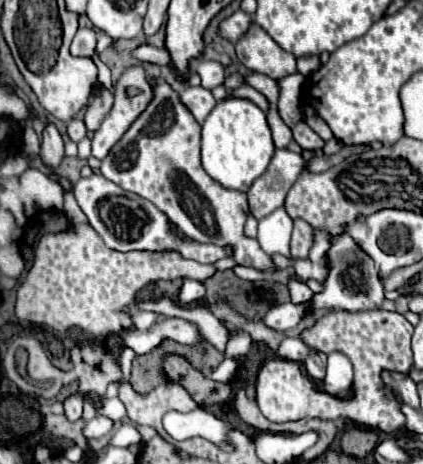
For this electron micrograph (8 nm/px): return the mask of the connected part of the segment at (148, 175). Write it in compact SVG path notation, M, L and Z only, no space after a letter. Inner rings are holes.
M155 80L157 92L153 98L153 104L131 124L129 132L111 148L109 156L101 162L101 174L121 186L127 192L135 192L147 200L151 200L161 212L165 212L181 232L187 236L193 236L193 240L211 242L211 244L237 244L237 252L233 252L233 260L241 266L255 268L259 272L271 274L275 272L275 264L269 254L265 254L255 238L241 236L245 218L249 216L247 206L247 194L245 192L233 192L227 188L221 188L215 180L209 180L209 174L201 168L199 160L199 148L201 148L201 126L193 116L189 116L189 110L181 104L179 94L163 80Z

